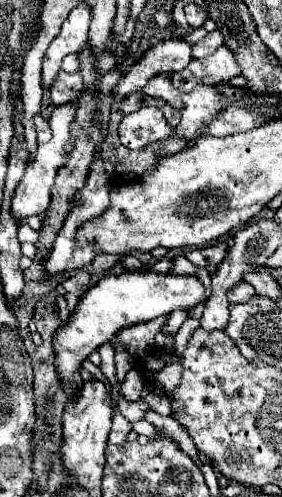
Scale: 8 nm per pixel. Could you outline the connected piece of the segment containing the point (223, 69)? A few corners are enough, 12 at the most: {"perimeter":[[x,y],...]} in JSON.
{"perimeter":[[234,51],[192,59],[172,75],[182,91],[196,83],[226,83],[240,75]]}

